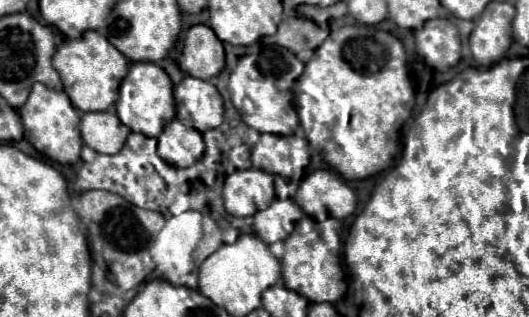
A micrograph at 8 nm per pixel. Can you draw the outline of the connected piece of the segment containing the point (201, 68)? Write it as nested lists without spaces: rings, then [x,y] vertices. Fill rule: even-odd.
[[[194,25],[186,33],[180,69],[198,79],[210,79],[224,69],[224,47],[208,25]]]

